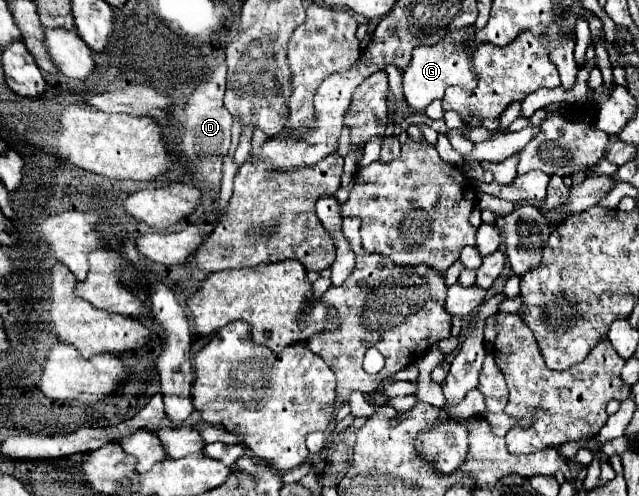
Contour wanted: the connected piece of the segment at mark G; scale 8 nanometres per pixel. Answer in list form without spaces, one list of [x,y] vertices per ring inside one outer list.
[[[463,27],[451,31],[431,47],[417,47],[417,51],[413,51],[411,63],[403,73],[403,93],[407,103],[415,111],[425,111],[425,107],[431,101],[443,99],[443,93],[449,85],[459,85],[467,91],[473,91],[477,87],[477,73],[471,67],[473,51],[469,49],[469,43],[473,43],[473,35],[475,35],[475,27]]]

